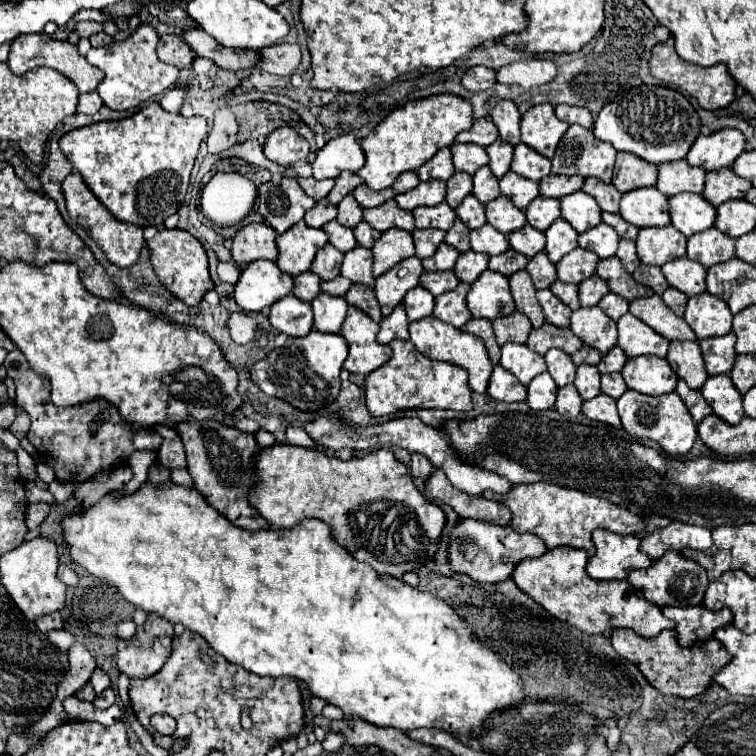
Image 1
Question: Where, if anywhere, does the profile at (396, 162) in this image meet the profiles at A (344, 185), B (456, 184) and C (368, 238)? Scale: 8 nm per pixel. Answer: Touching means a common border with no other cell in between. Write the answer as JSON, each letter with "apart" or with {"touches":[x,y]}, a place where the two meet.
{"A":{"touches":[360,177]},"B":"apart","C":"apart"}

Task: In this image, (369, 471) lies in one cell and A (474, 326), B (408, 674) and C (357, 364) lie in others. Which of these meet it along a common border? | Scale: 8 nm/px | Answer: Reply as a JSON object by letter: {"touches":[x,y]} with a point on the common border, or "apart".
{"A":"apart","B":{"touches":[339,544]},"C":"apart"}

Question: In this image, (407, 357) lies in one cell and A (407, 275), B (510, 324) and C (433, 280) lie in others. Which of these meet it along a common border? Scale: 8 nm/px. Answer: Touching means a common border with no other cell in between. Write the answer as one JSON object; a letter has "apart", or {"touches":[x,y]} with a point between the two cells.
{"A":"apart","B":"apart","C":"apart"}

